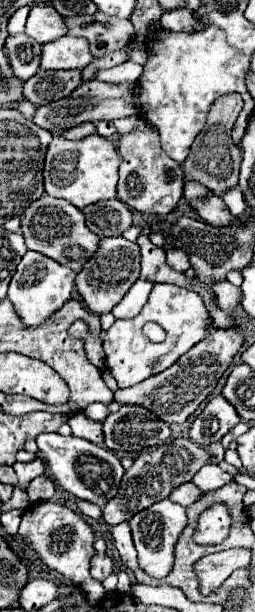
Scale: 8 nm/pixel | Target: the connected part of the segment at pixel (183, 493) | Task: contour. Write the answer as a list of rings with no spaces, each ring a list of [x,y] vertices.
[[[189,482],[189,484],[183,484],[183,486],[175,488],[169,498],[171,498],[173,502],[177,502],[177,504],[181,504],[181,506],[187,508],[187,506],[191,506],[193,502],[199,500],[199,488],[197,488],[193,482]]]

